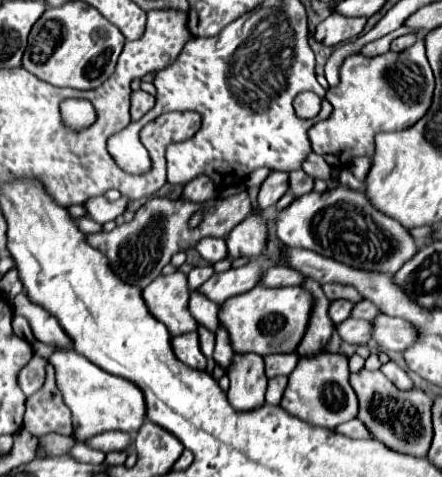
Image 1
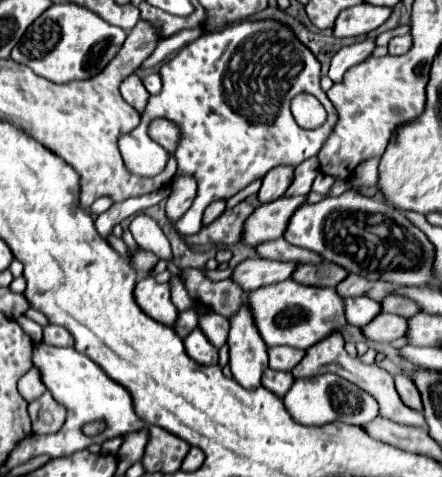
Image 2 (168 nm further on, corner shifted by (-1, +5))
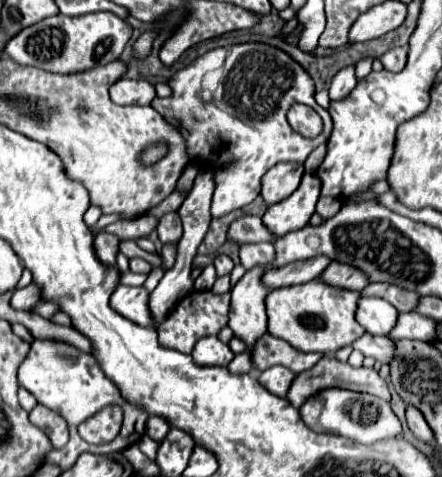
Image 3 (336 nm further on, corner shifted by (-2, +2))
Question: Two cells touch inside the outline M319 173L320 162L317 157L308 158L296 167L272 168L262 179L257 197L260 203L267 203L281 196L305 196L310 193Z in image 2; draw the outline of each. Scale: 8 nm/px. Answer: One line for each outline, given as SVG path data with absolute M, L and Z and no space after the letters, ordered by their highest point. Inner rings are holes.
M317 157L308 158L295 167L294 178L284 196L305 196L310 193L313 181L320 173L320 162Z
M278 166L269 170L262 179L257 193L260 203L271 202L284 196L293 182L294 171L294 166Z

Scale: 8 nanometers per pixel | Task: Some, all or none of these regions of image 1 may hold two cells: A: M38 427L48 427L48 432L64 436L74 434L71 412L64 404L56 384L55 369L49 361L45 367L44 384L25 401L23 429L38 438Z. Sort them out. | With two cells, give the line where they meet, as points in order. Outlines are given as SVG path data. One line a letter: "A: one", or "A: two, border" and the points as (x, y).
A: one

